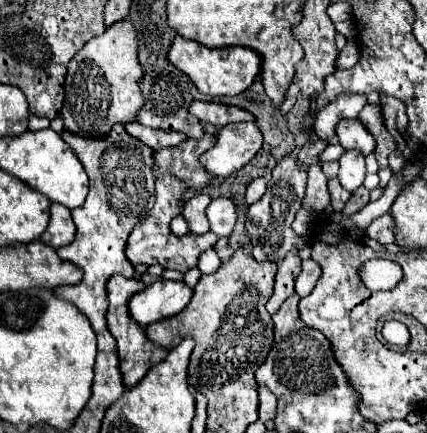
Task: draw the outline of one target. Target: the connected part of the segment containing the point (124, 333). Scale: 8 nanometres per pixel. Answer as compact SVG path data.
M113 275L107 283L107 299L109 299L109 311L107 311L107 329L111 331L111 335L117 341L117 355L119 355L119 371L123 377L123 385L125 387L135 387L147 373L149 367L157 365L159 361L163 361L167 357L167 349L153 345L149 339L145 339L145 331L143 327L135 325L135 321L131 321L131 317L127 315L127 297L131 297L135 291L141 291L141 287L145 287L145 283L141 279L127 279L121 275Z

